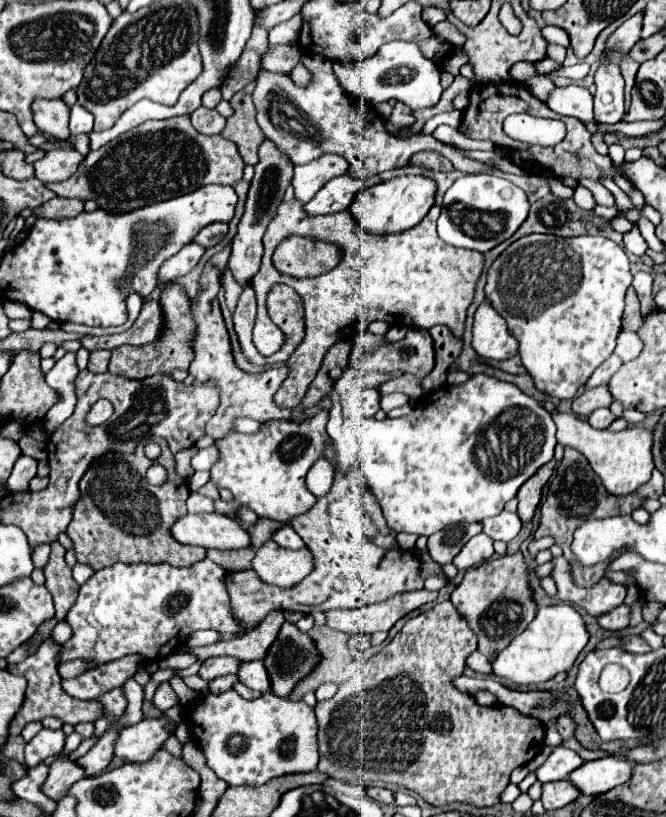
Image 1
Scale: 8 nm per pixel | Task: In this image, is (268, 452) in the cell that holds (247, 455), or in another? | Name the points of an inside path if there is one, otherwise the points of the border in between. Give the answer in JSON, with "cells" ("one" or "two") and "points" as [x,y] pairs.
{"cells":"one","points":[[264,452]]}

